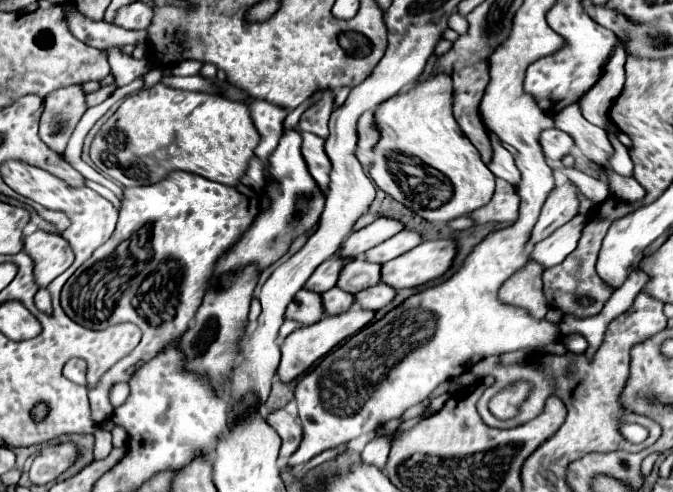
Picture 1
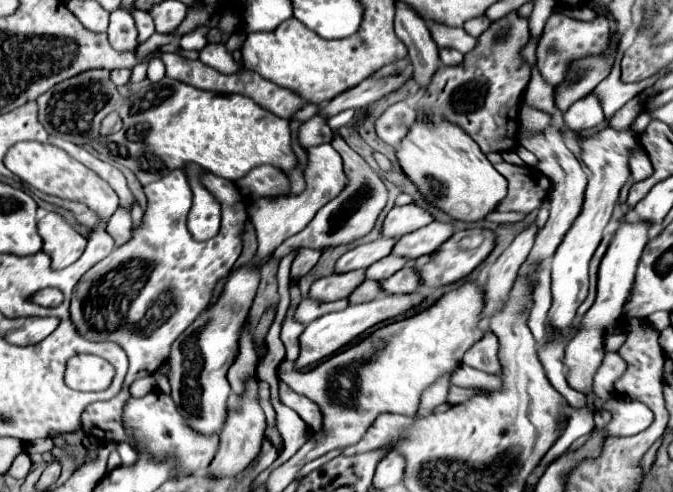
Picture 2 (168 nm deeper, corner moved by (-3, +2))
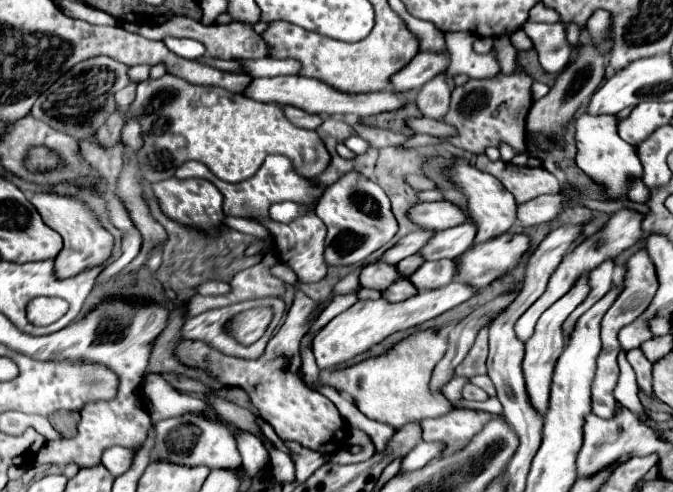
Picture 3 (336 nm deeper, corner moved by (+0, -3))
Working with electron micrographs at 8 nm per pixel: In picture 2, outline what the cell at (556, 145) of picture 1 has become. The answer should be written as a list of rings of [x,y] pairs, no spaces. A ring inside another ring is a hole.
[[[595,92],[581,98],[577,104],[573,104],[565,112],[567,126],[573,128],[573,130],[581,130],[581,132],[587,132],[587,130],[595,128],[603,120],[605,120],[603,106],[601,106],[601,100],[599,100],[599,96]]]

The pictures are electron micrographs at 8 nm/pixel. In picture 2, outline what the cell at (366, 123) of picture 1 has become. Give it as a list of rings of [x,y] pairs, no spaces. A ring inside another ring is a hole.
[[[397,102],[393,106],[389,106],[381,118],[377,118],[375,128],[377,128],[377,136],[379,140],[383,140],[385,144],[397,146],[403,136],[407,136],[411,124],[417,120],[417,112],[415,108],[411,108],[405,102]]]

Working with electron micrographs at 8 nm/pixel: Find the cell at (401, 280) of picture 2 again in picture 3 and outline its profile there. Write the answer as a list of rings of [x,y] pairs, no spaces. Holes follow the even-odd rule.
[[[440,259],[440,261],[426,261],[420,269],[416,269],[408,281],[414,285],[416,291],[426,289],[438,289],[446,283],[450,283],[456,275],[456,267],[452,259]]]

